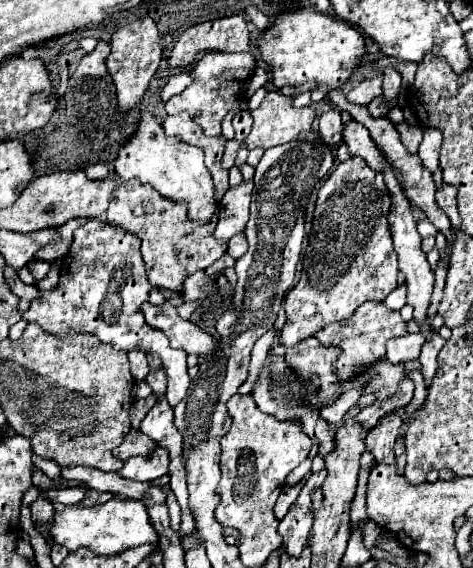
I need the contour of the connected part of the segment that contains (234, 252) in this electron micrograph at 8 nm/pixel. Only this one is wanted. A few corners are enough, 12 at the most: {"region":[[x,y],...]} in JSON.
{"region":[[243,232],[229,240],[227,254],[237,260],[247,250]]}

